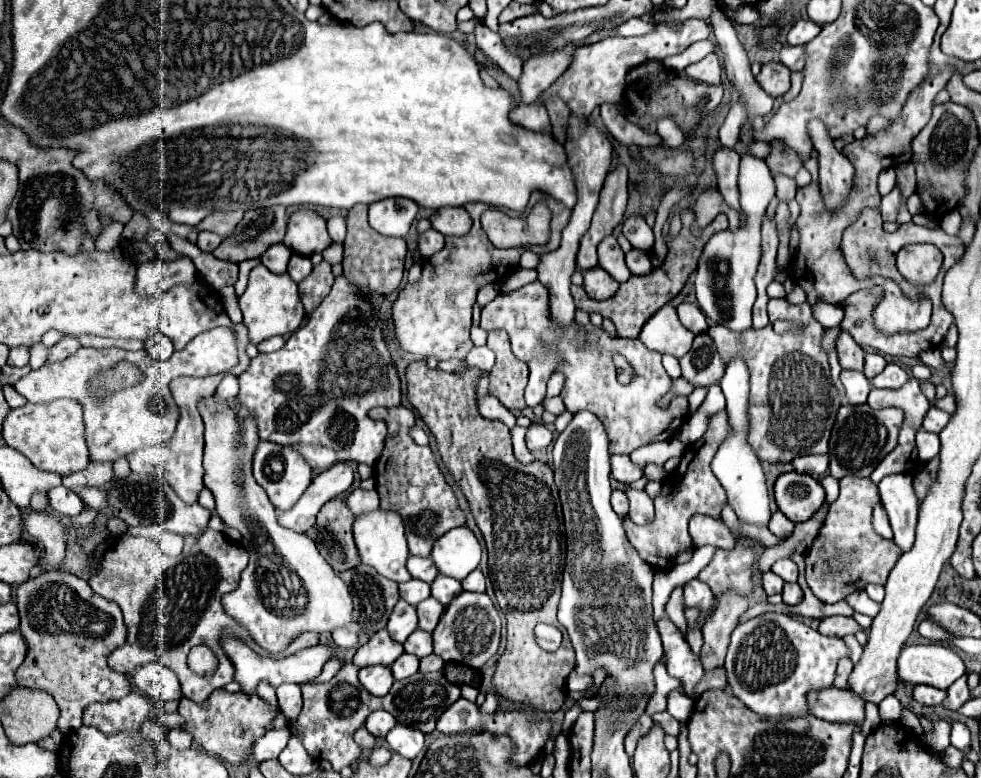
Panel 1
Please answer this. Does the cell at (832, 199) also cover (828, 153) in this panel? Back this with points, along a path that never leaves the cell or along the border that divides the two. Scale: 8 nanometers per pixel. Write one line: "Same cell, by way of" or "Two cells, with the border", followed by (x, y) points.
Same cell, by way of (837, 157)

